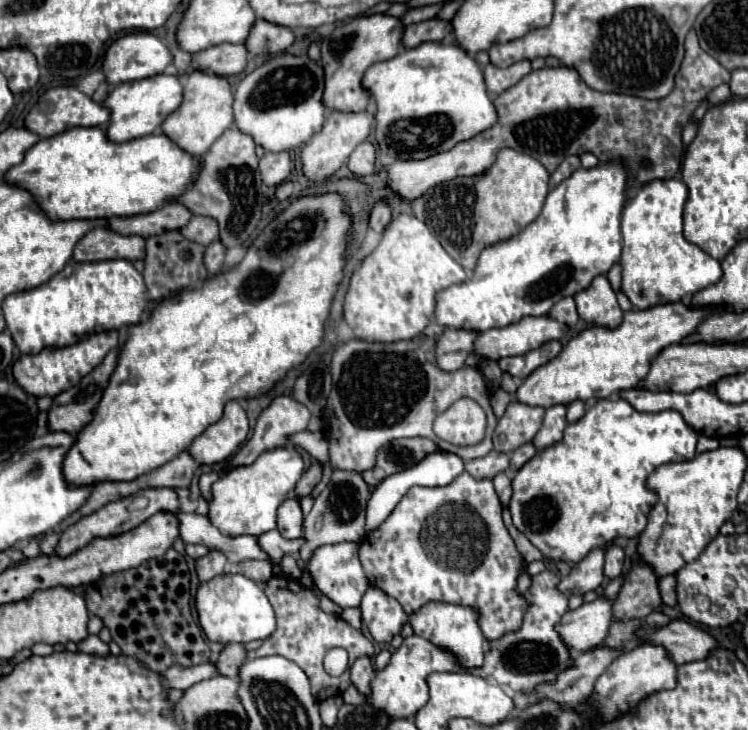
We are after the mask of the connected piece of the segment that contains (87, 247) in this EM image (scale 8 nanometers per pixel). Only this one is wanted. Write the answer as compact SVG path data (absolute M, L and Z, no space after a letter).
M97 226L85 234L75 250L73 260L93 262L101 258L125 258L125 260L143 260L145 258L145 238L141 236L121 236L109 228Z

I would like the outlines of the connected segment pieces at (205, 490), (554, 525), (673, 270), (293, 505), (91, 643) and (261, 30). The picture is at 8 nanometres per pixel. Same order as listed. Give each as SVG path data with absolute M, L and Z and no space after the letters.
M209 472L209 474L203 474L203 476L201 476L199 488L201 488L201 494L203 494L205 498L209 498L209 494L211 494L211 484L213 484L217 478L219 478L217 472Z
M621 398L597 400L593 406L589 406L581 420L567 424L561 442L539 450L525 466L517 470L511 482L513 496L509 502L513 524L533 546L543 552L545 558L577 564L589 550L601 548L619 536L633 538L645 530L647 516L657 502L643 500L643 494L649 496L649 490L645 488L649 474L661 464L695 458L695 444L697 432L685 424L677 412L645 414L637 412Z
M651 180L627 202L623 210L621 290L637 310L657 306L657 302L689 300L695 292L715 284L723 274L719 260L683 238L683 206L687 196L689 190L681 180Z
M291 494L277 508L277 528L285 538L293 540L293 538L299 538L303 534L301 526L303 526L301 504L299 504L299 498L295 498Z
M87 636L85 640L79 642L79 650L87 652L87 654L97 654L97 656L105 656L109 652L109 646L105 642L99 640L99 636Z
M257 20L253 26L253 34L247 38L247 46L251 54L281 54L295 42L295 34L287 26L271 24L267 20Z

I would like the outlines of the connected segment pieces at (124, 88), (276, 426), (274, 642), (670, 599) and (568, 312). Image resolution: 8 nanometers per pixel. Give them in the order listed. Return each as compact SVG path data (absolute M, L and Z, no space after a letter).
M157 74L143 80L121 82L113 88L109 98L105 100L105 106L113 110L113 118L109 122L107 134L113 142L127 142L133 138L141 138L145 134L155 134L165 122L165 118L179 108L181 100L183 100L183 86L177 76Z
M277 396L269 408L257 418L253 436L233 456L231 466L253 464L255 458L267 450L283 448L289 444L289 436L307 428L311 412L291 396Z
M279 574L273 576L267 586L265 586L265 594L275 610L277 616L277 630L261 644L261 648L249 652L249 658L259 658L259 656L271 656L271 654L279 654L283 658L293 660L311 680L311 692L315 694L315 698L321 702L333 694L343 694L343 690L347 690L347 686L351 684L349 680L349 672L341 674L341 676L329 676L323 668L323 658L331 648L343 646L351 658L349 664L353 664L353 660L367 656L371 658L373 652L373 644L365 638L365 634L361 630L355 630L351 624L347 624L341 616L335 614L327 614L319 608L317 596L313 594L313 590L303 588L299 582L295 582L291 576Z
M673 574L661 578L661 598L667 606L677 604L677 578Z
M563 298L561 302L557 302L557 306L553 306L553 310L549 310L549 316L559 320L559 322L565 322L567 328L573 328L579 320L575 300L573 298Z

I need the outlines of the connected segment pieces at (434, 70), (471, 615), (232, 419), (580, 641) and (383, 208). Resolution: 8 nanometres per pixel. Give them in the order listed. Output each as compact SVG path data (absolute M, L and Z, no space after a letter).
M423 42L421 46L399 52L391 60L375 62L363 78L363 86L373 90L377 100L377 146L379 152L401 160L423 160L433 154L451 150L455 144L477 136L479 132L491 128L497 122L497 110L493 96L487 92L483 70L477 60L463 50L459 44Z
M427 602L417 612L409 614L409 624L413 626L417 636L423 636L433 644L451 650L463 668L475 668L483 664L485 636L479 628L479 610L469 606L445 604L445 602Z
M227 402L221 420L211 424L191 442L189 454L197 464L221 464L237 452L247 440L247 434L249 420L245 410L239 402Z
M597 596L593 602L581 604L577 610L571 610L561 620L561 638L573 646L577 652L591 650L593 646L603 644L609 628L613 624L613 600L607 596Z
M381 200L375 204L373 212L371 212L371 218L369 218L369 226L375 230L375 232L383 232L387 228L387 224L391 222L391 206Z

